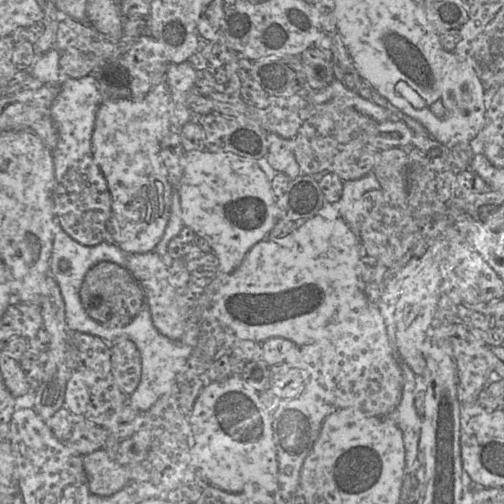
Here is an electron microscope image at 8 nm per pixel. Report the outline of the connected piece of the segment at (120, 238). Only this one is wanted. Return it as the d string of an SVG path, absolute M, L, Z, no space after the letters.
M166 81L156 85L140 100L106 98L97 110L91 154L100 167L111 193L111 216L107 229L113 232L115 243L126 254L154 251L167 227L173 187L165 176L165 168L159 155L159 145L170 132L171 93Z

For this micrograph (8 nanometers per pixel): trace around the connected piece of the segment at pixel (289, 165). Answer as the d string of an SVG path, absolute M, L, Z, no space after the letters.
M269 133L268 147L266 159L274 170L286 174L291 180L302 174L294 154L294 138L285 139Z

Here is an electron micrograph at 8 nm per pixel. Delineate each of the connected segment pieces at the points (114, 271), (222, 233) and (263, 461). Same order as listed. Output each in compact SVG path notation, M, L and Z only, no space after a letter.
M109 261L99 262L87 272L80 288L80 300L87 314L107 327L128 325L146 303L145 293L131 273Z
M208 150L189 151L183 155L184 173L177 189L180 197L182 221L185 227L204 238L219 260L219 274L230 274L239 267L247 252L265 239L277 223L276 198L271 182L259 167L257 160L233 153Z
M231 375L224 381L221 382L209 382L200 393L194 405L193 412L189 417L189 423L191 425L193 447L192 456L193 464L204 474L205 478L215 485L230 491L239 491L242 489L246 482L256 482L260 494L279 494L278 478L277 478L277 457L275 444L273 441L272 431L272 415L265 408L260 400L259 393L244 382L241 376Z

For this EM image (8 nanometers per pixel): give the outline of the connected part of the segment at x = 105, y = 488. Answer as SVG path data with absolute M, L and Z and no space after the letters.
M105 449L83 457L91 493L95 497L109 498L128 483L128 470L113 460Z

